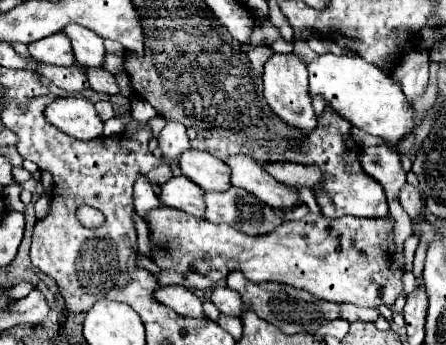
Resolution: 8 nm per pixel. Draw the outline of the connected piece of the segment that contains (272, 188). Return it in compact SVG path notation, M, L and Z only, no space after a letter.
M231 155L225 159L225 163L231 169L231 185L237 185L249 193L253 193L257 199L271 207L281 205L293 205L293 201L299 201L297 191L285 189L277 179L273 179L265 169L263 163L255 161L249 155Z

